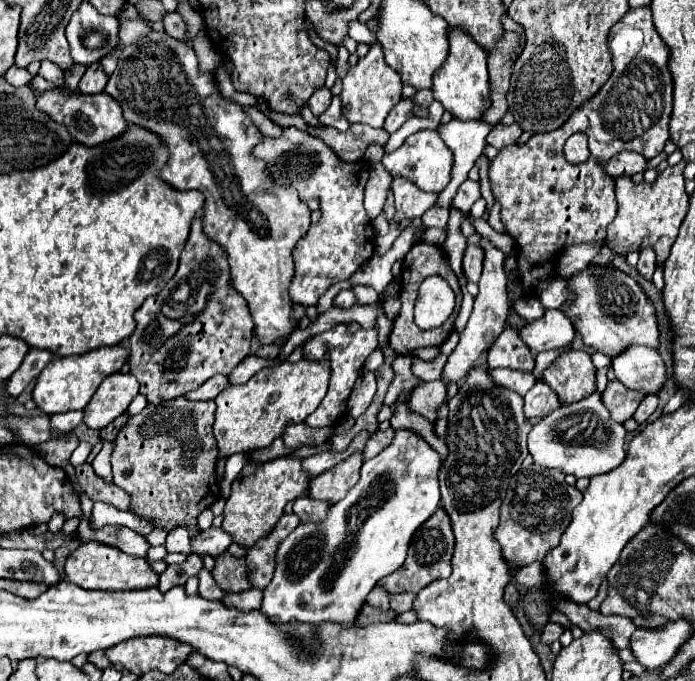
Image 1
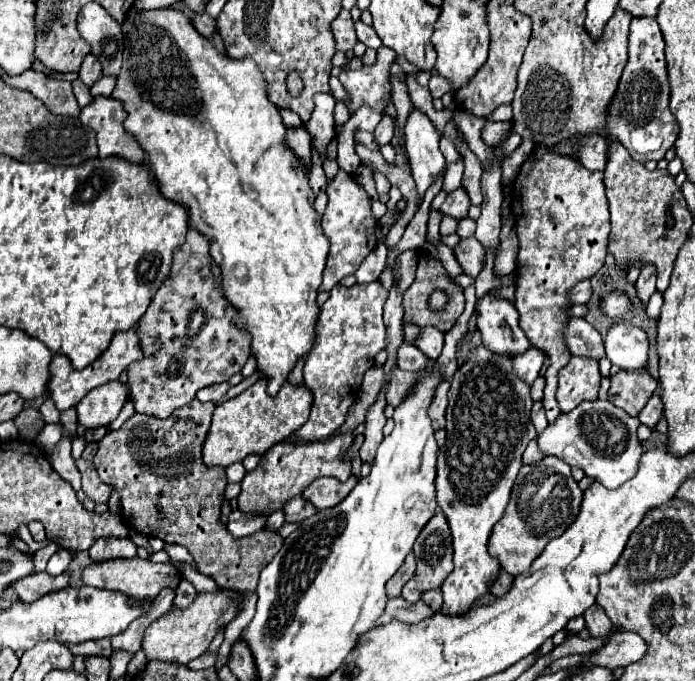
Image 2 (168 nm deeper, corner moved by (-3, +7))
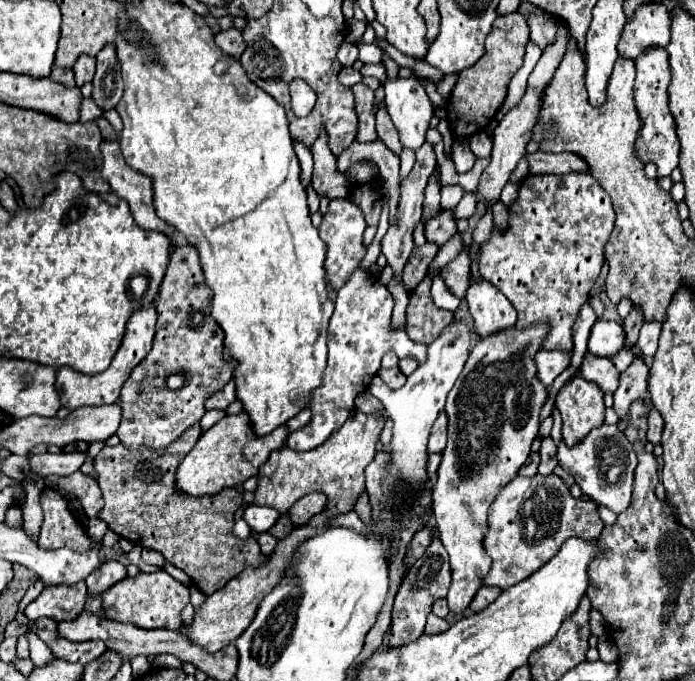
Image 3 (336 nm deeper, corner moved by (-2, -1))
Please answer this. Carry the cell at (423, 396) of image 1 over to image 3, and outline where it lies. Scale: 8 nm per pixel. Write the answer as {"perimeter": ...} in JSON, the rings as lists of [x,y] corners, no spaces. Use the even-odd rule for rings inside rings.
{"perimeter":[[[440,411],[438,419],[434,421],[430,441],[428,441],[428,453],[442,453],[446,447],[446,427],[448,427],[448,417],[444,411]]]}

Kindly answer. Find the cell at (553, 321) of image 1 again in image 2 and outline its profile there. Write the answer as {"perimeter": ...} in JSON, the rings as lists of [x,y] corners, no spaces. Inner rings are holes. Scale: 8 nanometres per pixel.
{"perimeter":[[[579,317],[569,319],[569,325],[565,329],[565,341],[569,345],[569,351],[577,357],[587,357],[595,361],[605,357],[605,348],[600,333],[585,319],[579,319]]]}

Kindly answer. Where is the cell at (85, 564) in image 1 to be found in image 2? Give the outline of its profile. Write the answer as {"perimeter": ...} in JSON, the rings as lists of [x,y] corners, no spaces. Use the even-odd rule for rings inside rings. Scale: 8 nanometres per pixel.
{"perimeter":[[[133,557],[133,559],[113,559],[113,561],[103,561],[103,563],[91,563],[83,571],[83,583],[99,589],[115,589],[121,593],[127,593],[131,601],[143,601],[143,597],[151,597],[151,601],[159,595],[161,589],[171,587],[177,589],[181,577],[179,571],[169,565],[169,563],[149,563],[145,559]]]}

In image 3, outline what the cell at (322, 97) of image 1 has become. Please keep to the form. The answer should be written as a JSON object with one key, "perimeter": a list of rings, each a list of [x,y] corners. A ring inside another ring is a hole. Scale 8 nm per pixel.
{"perimeter":[[[322,129],[318,139],[314,141],[312,155],[314,155],[314,173],[312,173],[314,189],[320,195],[328,195],[330,199],[348,197],[350,181],[346,179],[346,175],[340,175],[336,169],[336,157],[328,147],[326,129]]]}

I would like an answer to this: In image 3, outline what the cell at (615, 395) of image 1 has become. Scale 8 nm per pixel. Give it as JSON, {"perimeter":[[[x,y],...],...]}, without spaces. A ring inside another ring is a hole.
{"perimeter":[[[634,359],[632,365],[620,375],[618,389],[614,391],[614,411],[620,419],[626,419],[634,401],[648,399],[650,369],[642,359]]]}

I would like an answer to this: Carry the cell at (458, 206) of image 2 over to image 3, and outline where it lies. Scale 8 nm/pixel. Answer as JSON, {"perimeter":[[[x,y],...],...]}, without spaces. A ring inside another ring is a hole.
{"perimeter":[[[444,209],[438,217],[432,217],[426,223],[426,239],[436,245],[444,245],[456,233],[456,217],[452,209]]]}

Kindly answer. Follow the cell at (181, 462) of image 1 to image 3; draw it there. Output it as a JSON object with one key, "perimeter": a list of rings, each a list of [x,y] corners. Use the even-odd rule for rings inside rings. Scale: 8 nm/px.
{"perimeter":[[[196,423],[166,449],[148,447],[134,451],[126,449],[122,443],[104,447],[94,459],[94,471],[106,501],[98,517],[104,519],[112,531],[122,529],[122,537],[134,545],[162,553],[166,561],[192,577],[202,593],[210,595],[216,589],[222,589],[244,569],[264,565],[270,561],[270,555],[262,555],[254,537],[242,541],[232,535],[234,511],[242,505],[242,495],[236,489],[228,487],[210,497],[178,493],[178,465],[194,447],[194,441],[198,441],[200,433],[200,423]]]}

